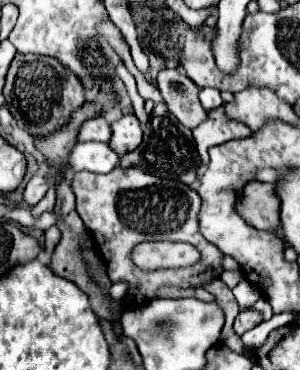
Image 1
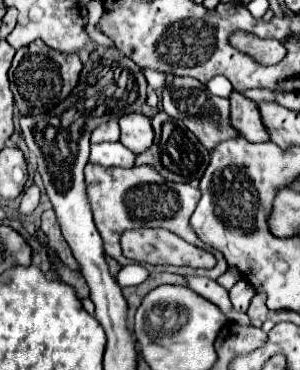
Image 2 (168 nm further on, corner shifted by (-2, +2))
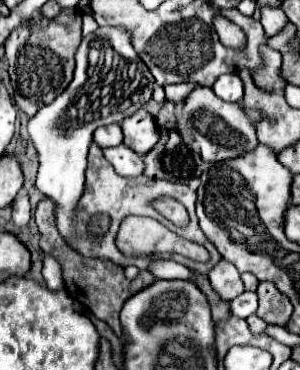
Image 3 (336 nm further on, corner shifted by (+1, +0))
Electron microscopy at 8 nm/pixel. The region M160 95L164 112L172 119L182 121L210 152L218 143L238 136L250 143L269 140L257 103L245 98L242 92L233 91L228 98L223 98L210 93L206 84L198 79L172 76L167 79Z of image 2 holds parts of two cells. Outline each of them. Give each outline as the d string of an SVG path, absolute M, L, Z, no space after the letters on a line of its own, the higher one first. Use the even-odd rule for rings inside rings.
M172 76L167 79L166 85L162 87L161 102L164 112L182 121L182 124L196 135L199 142L212 151L218 143L238 137L237 131L230 125L230 102L229 98L215 96L209 92L206 84L192 77Z
M233 91L228 97L230 102L230 125L238 136L244 137L250 143L265 142L269 135L258 113L257 103L245 98L242 92Z

